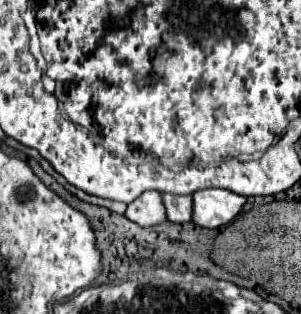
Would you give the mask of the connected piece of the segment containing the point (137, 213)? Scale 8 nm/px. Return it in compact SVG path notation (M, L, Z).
M159 191L143 193L139 199L129 203L125 217L131 219L133 223L141 225L141 227L153 227L153 225L167 221L167 213L163 207L161 193Z

